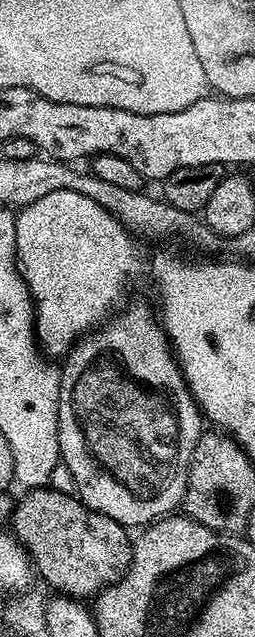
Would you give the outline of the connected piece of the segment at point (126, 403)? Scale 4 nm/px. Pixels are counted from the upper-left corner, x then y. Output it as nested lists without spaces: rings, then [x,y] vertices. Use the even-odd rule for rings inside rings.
[[[139,302],[133,303],[128,310],[122,310],[112,313],[102,325],[84,334],[62,359],[59,371],[59,379],[61,380],[61,392],[59,393],[59,452],[61,462],[68,465],[70,472],[73,472],[79,501],[86,504],[90,510],[101,512],[105,516],[117,520],[123,526],[143,528],[180,509],[183,493],[187,487],[187,473],[191,467],[191,457],[196,444],[199,442],[199,435],[204,433],[205,419],[195,402],[195,397],[191,395],[191,389],[188,388],[187,381],[183,379],[183,371],[179,368],[179,362],[171,349],[171,342],[167,339],[165,331],[163,331],[162,321],[157,317],[156,311],[152,307],[151,311],[149,307],[142,306]]]

